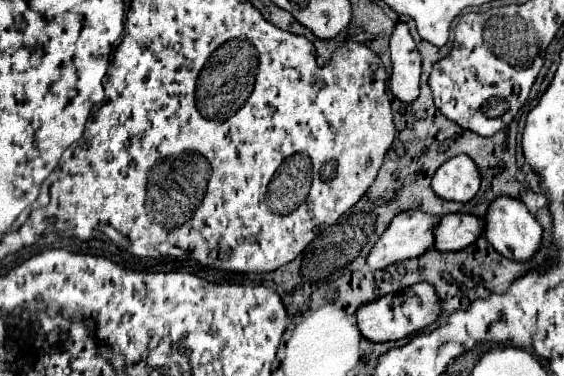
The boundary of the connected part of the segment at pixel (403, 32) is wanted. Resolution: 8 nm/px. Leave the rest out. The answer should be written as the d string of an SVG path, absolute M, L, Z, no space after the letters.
M396 24L396 30L390 38L390 54L392 54L390 90L402 102L412 104L420 94L422 56L406 24Z

